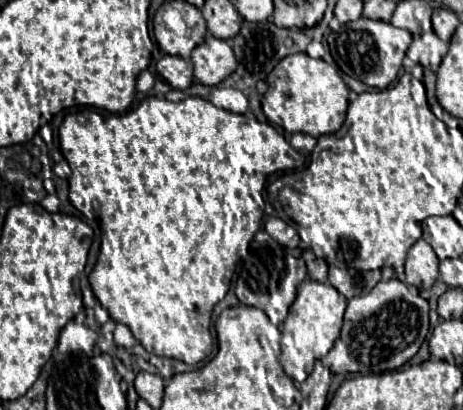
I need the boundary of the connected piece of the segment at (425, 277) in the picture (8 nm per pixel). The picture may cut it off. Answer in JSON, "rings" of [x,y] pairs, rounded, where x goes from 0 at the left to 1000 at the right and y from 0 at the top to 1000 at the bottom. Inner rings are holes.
{"rings":[[[905,583],[879,617],[875,637],[875,671],[879,690],[896,695],[901,705],[927,705],[944,671],[948,671],[948,632],[931,598]]]}

